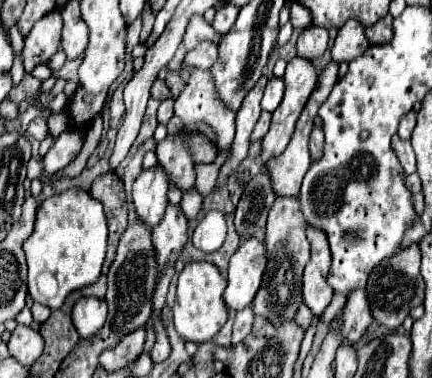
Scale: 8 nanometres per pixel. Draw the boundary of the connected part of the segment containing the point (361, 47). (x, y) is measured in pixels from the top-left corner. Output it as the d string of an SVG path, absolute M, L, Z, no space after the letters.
M351 18L345 22L345 26L339 28L331 56L337 64L339 62L351 62L353 58L357 58L357 54L363 54L369 46L371 46L371 42L365 36L363 24L359 20Z

